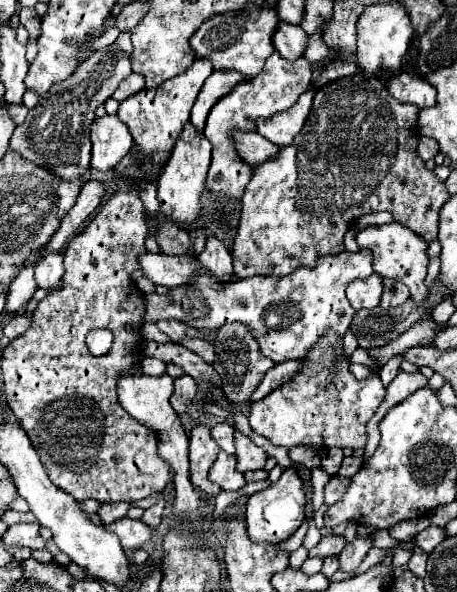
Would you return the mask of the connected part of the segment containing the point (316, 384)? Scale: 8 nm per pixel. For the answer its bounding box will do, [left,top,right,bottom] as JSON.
[251,331,385,449]

